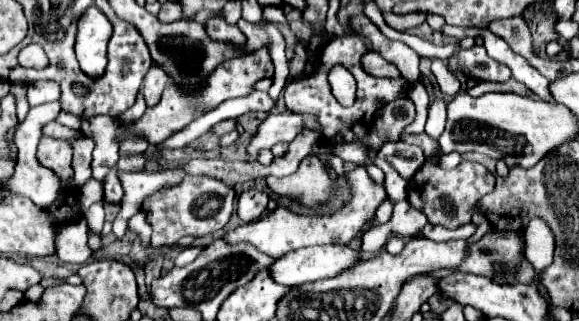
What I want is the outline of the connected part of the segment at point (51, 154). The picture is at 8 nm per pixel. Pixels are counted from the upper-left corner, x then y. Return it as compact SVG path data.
M42 135L40 145L38 145L38 161L46 167L52 167L52 171L62 179L64 193L68 195L70 185L72 185L72 165L70 165L72 145L66 141L58 141L48 135Z

